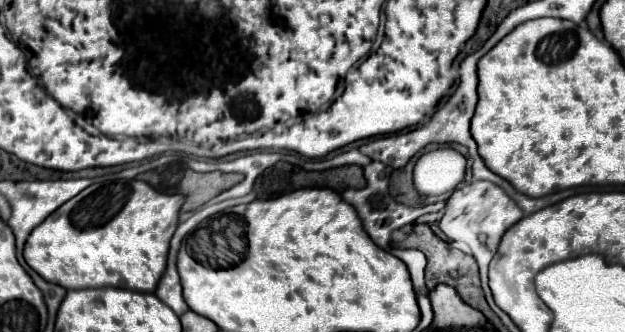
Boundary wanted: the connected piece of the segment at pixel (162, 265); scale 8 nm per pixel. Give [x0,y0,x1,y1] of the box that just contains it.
[24,180,182,292]

